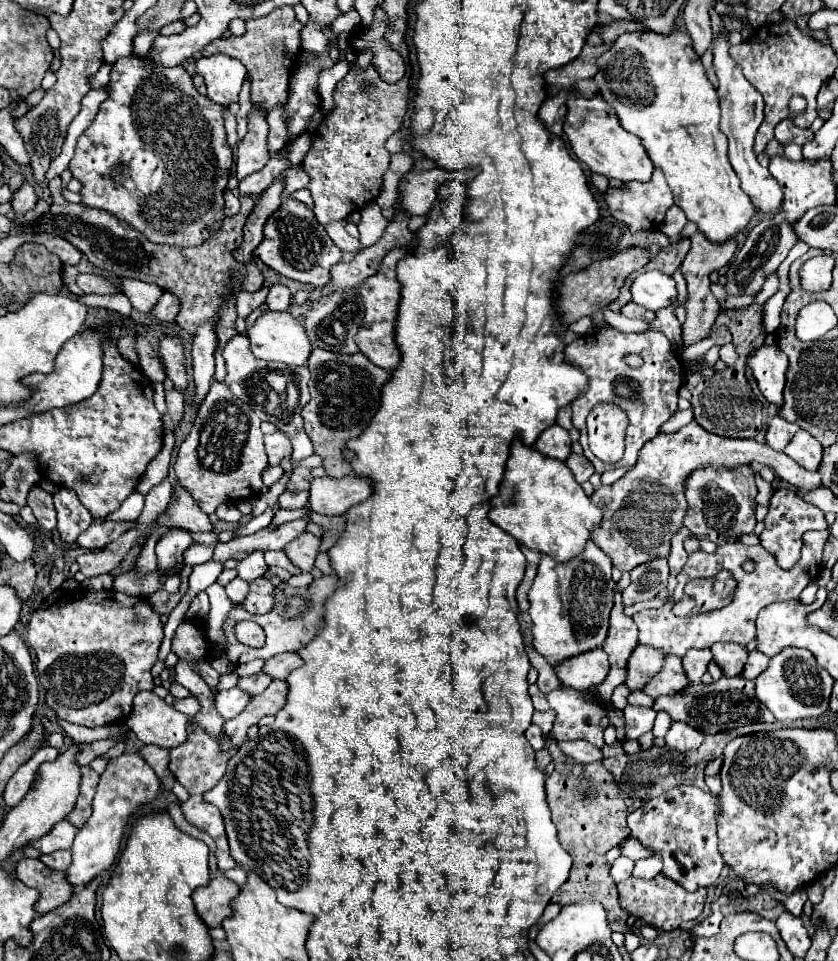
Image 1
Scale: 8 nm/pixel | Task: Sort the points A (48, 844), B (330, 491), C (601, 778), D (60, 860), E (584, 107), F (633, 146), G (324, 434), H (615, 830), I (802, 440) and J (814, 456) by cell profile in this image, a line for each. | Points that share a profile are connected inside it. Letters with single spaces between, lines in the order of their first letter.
A
B
C H
D
E F
G
I J

